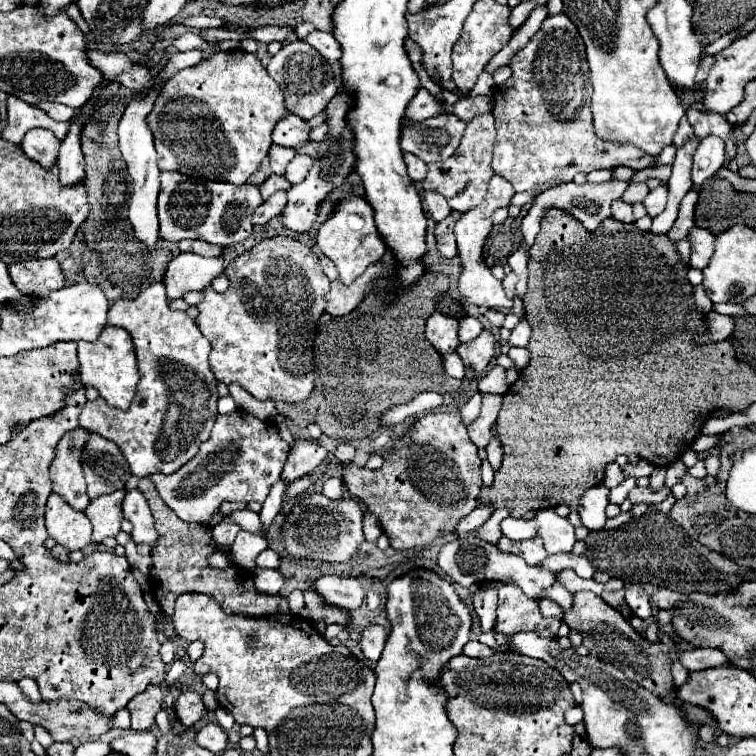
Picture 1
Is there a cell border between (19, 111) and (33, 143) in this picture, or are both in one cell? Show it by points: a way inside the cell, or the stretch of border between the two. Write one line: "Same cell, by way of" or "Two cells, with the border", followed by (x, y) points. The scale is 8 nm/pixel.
Two cells, with the border (21, 144), (24, 135), (30, 129), (35, 129), (38, 127), (49, 129), (61, 142)

